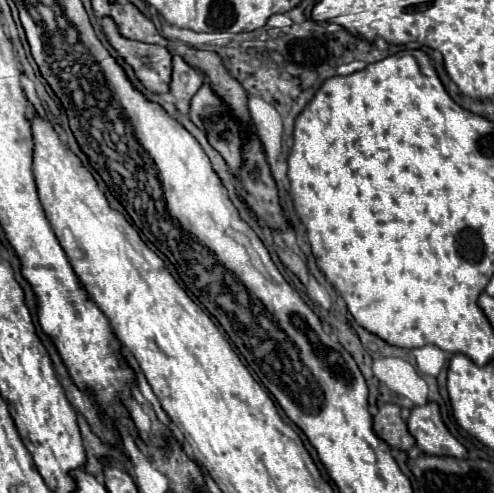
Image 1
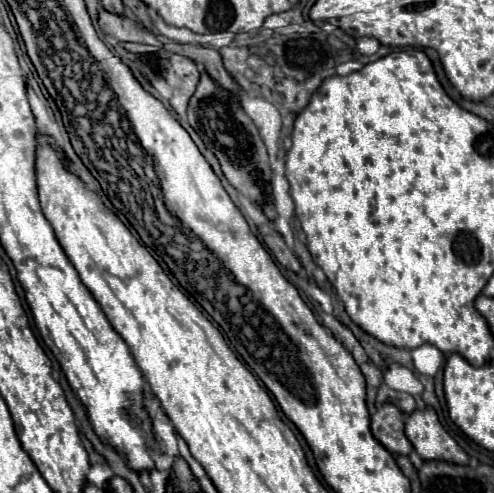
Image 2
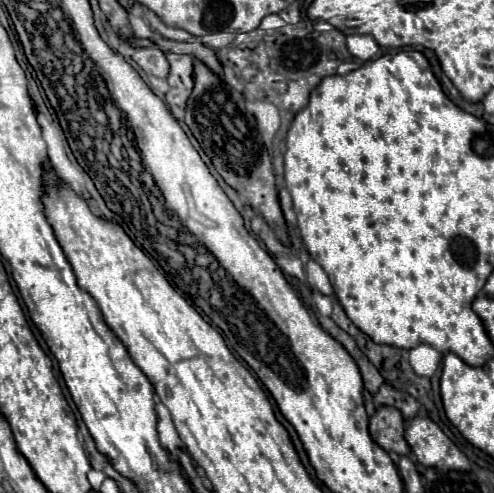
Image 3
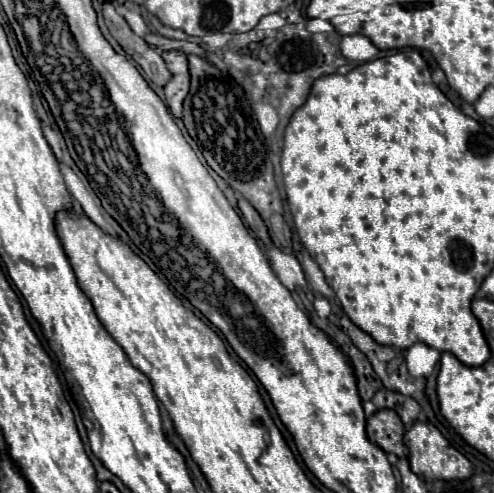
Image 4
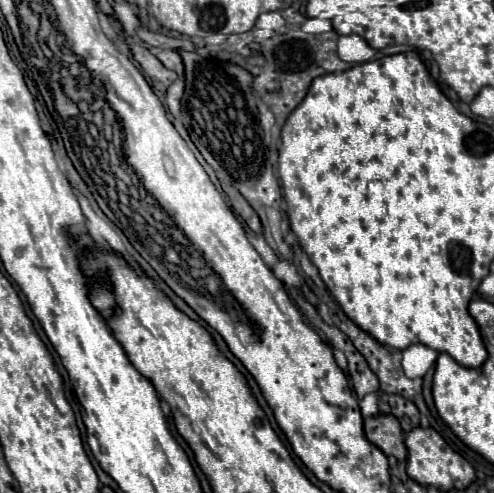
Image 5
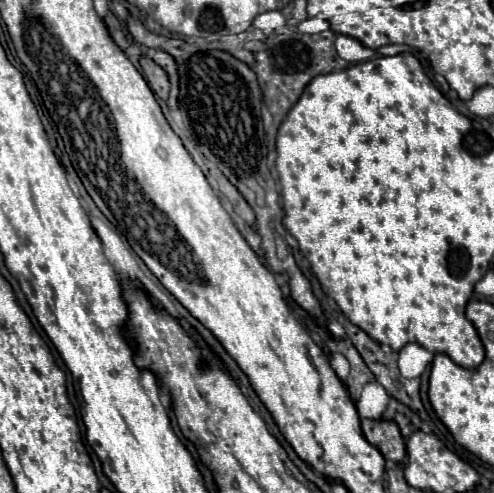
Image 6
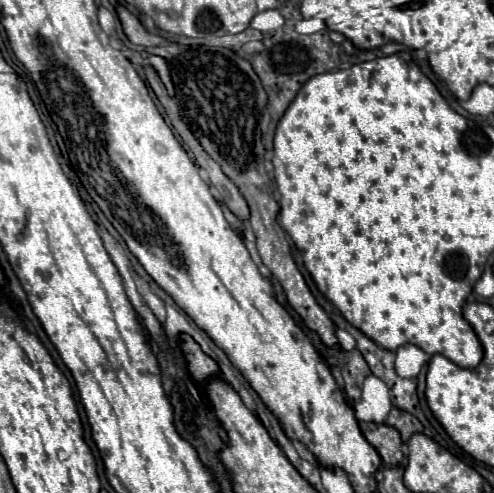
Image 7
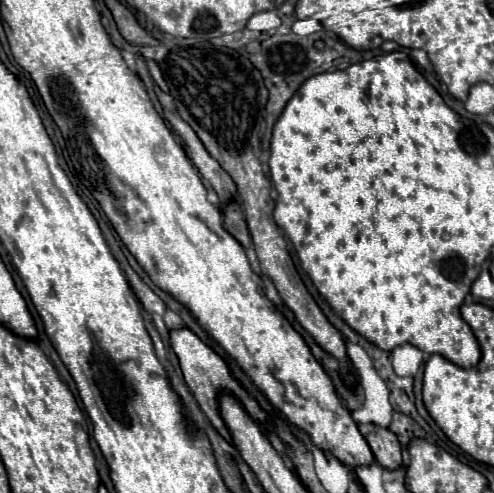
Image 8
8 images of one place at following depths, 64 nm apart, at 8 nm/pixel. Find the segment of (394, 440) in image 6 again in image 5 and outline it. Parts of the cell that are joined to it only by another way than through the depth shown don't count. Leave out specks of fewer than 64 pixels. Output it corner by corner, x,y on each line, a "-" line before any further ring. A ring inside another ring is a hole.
372,416
364,418
364,432
366,438
378,446
386,456
394,456
396,460
406,460
406,446
404,446
404,432
400,422
394,416

